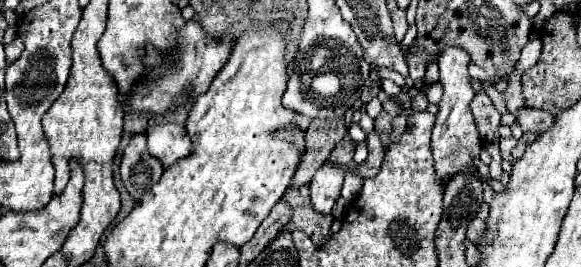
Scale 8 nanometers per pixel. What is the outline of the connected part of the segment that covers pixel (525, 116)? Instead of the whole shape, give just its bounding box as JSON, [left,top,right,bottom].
[516,108,552,132]

